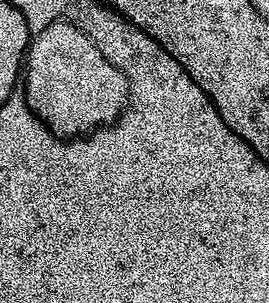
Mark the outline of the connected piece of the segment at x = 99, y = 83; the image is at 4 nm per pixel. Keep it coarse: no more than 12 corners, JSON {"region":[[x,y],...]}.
{"region":[[48,27],[28,95],[56,131],[104,123],[124,79],[98,43]]}

